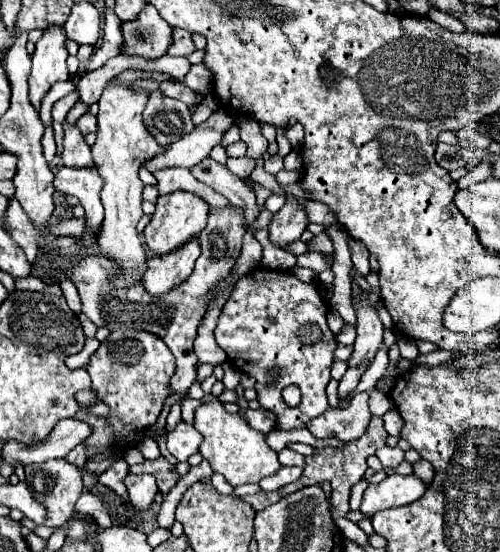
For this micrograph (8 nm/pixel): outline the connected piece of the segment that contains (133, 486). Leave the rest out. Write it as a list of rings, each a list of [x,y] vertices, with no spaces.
[[[127,475],[125,487],[131,503],[139,509],[147,509],[159,491],[157,483],[153,481],[153,475]]]

